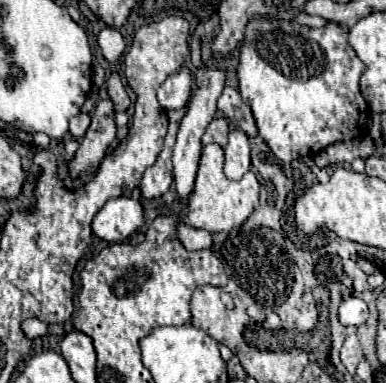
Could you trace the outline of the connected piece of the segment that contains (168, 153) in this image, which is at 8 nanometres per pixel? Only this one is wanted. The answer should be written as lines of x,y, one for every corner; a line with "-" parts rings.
186,107
166,113
170,125
168,125
168,133
166,133
166,139
164,139
164,149
160,151
156,163
144,171
144,177
142,177
142,183
140,183
142,197
146,197
146,199
160,197
172,185
172,149
174,149
174,143
176,143
178,123
180,123
184,113
186,113

